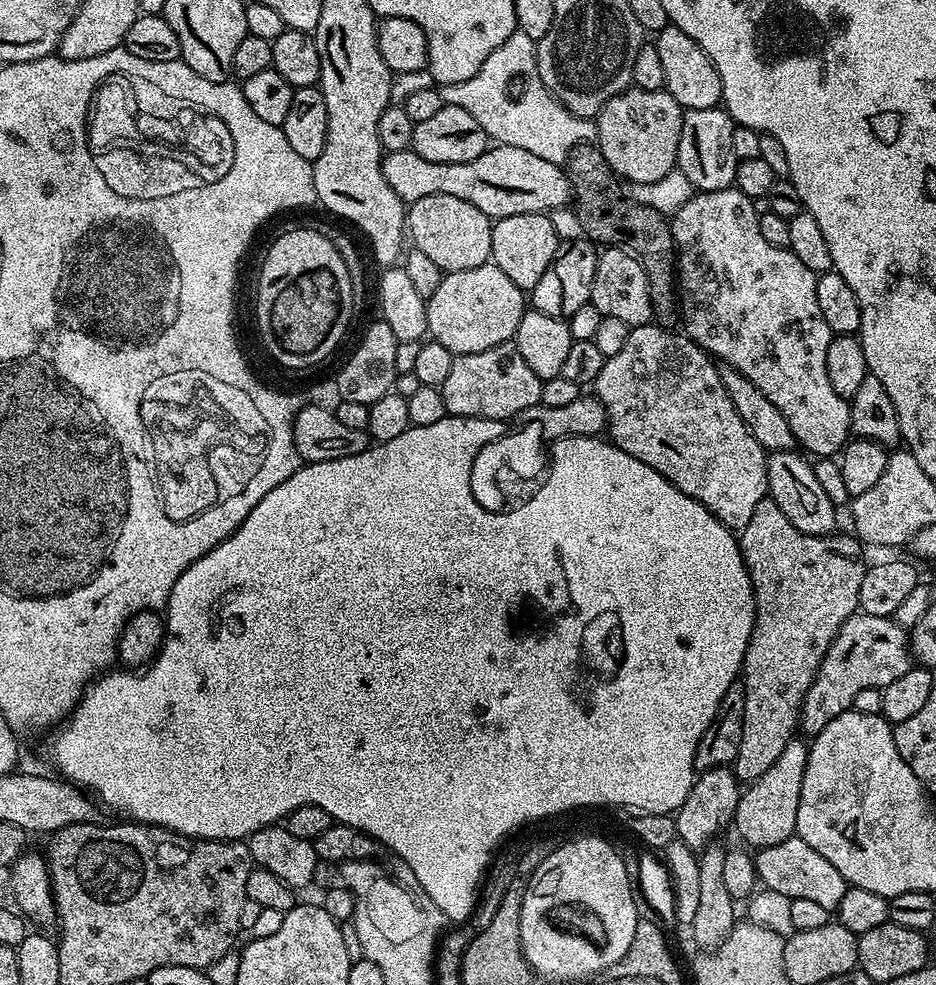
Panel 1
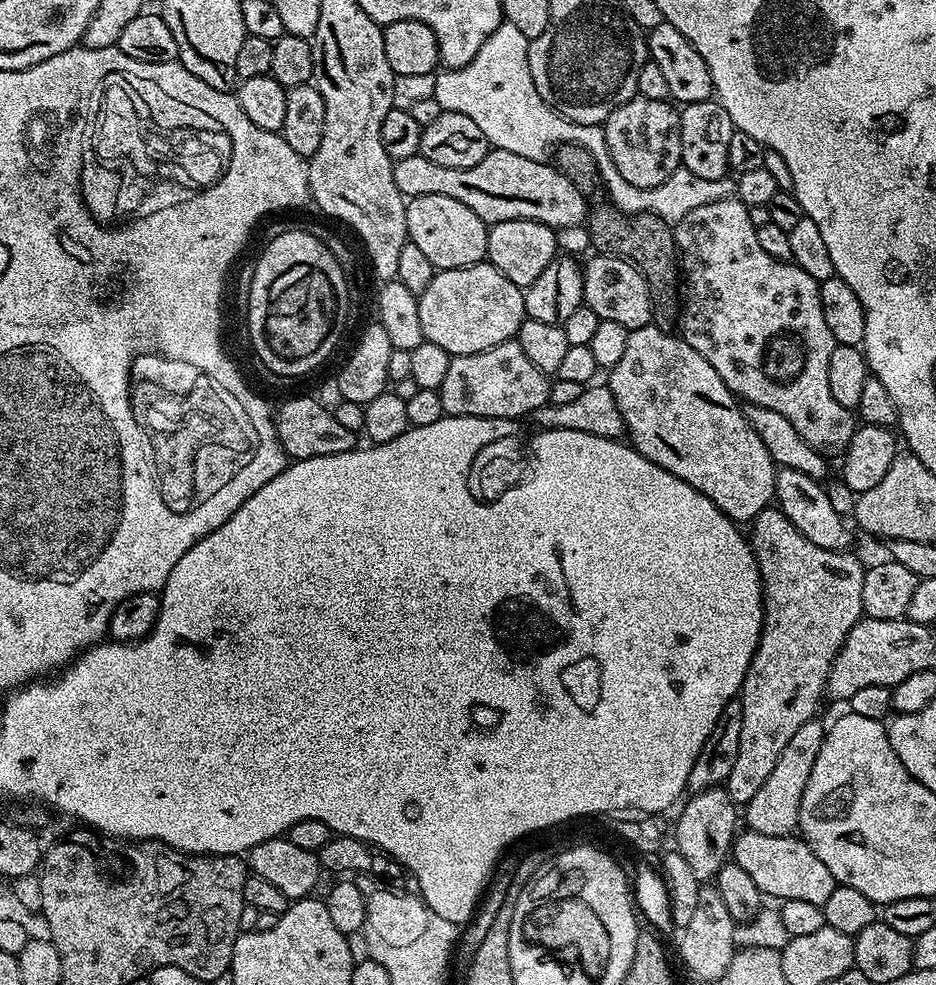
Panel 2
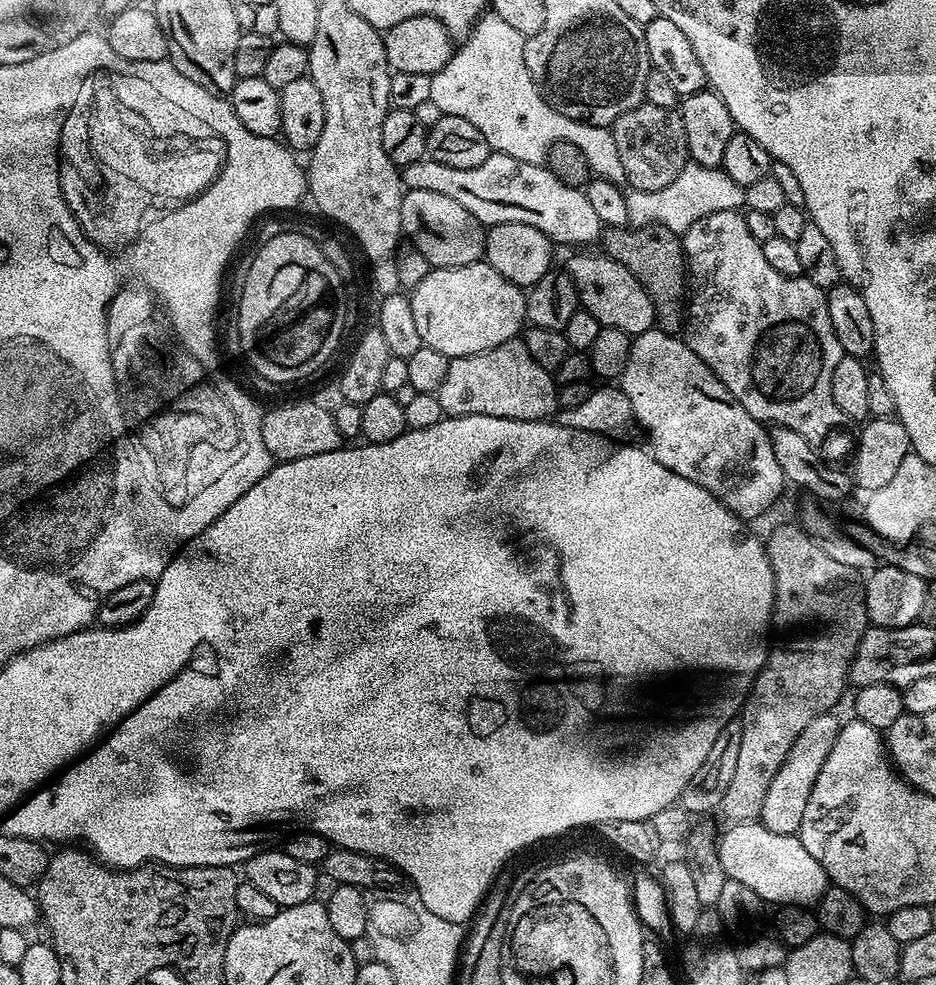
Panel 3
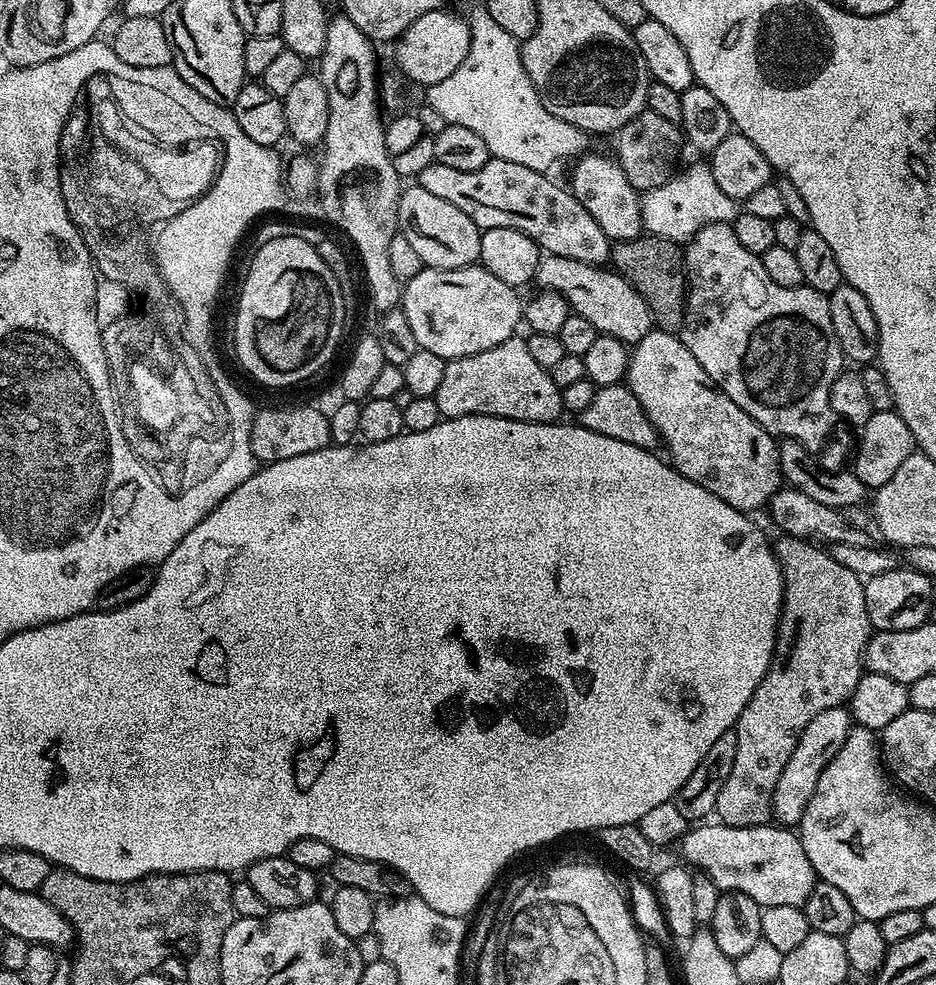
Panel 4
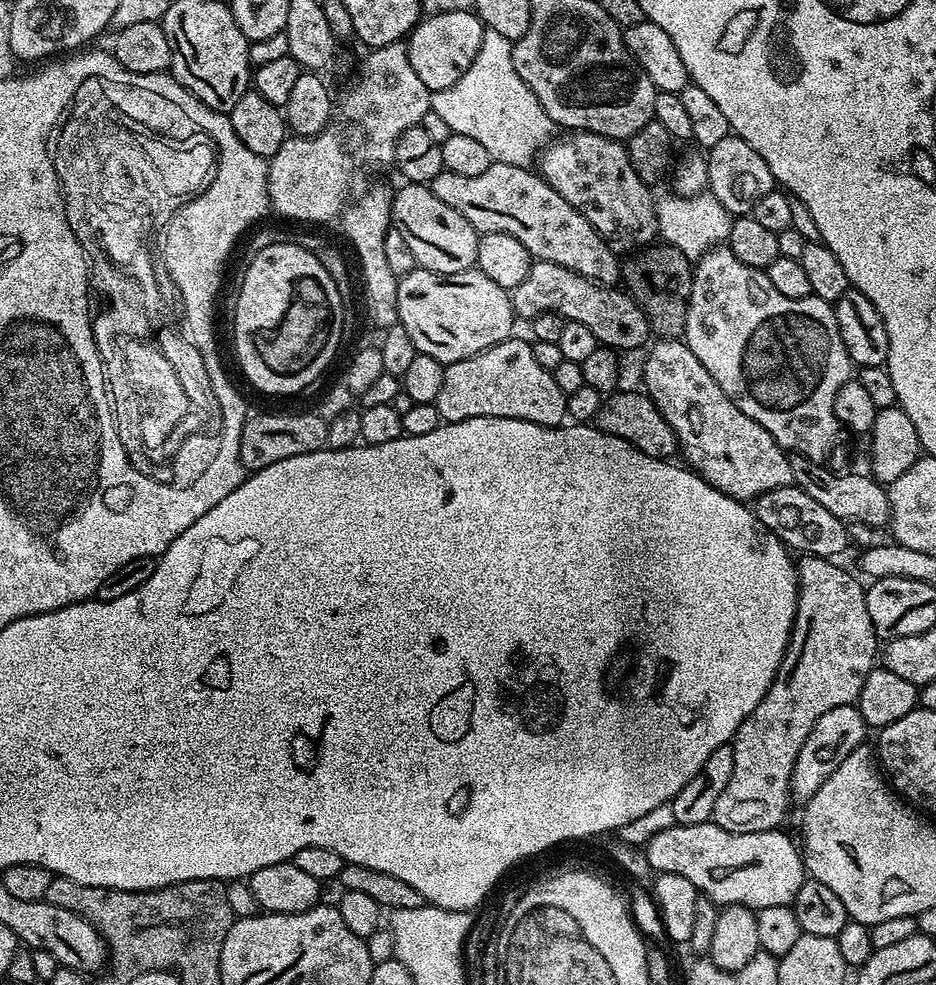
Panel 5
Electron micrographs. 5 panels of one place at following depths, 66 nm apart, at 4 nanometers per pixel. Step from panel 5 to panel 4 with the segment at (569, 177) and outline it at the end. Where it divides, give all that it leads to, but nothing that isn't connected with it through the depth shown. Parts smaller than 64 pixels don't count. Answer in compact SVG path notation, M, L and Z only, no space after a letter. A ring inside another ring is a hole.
M584 154L575 161L572 168L572 184L570 191L582 206L586 206L586 214L602 226L609 241L619 242L622 240L633 240L641 235L642 223L640 221L640 197L641 193L630 186L622 166L611 155L592 156Z

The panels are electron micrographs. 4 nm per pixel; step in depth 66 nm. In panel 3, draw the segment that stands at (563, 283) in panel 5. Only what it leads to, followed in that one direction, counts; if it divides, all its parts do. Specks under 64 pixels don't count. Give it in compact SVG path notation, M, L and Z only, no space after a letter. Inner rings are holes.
M592 250L589 256L578 257L576 265L572 264L570 269L576 276L577 290L580 292L583 307L598 317L601 324L622 326L622 330L631 334L653 323L650 294L640 275L625 260L619 260L617 256L606 256L599 250Z

